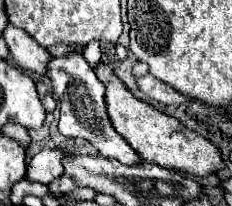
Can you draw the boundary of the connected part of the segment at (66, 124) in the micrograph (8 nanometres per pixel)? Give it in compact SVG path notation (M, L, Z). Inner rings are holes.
M75 53L71 57L55 57L51 61L51 69L47 75L53 83L55 93L59 95L59 105L61 105L59 133L61 135L81 137L89 141L99 151L99 155L117 159L123 165L141 165L141 157L129 147L129 143L111 125L111 119L107 115L107 105L105 105L103 83L95 77L93 69L89 67L89 63L83 59L81 53Z

